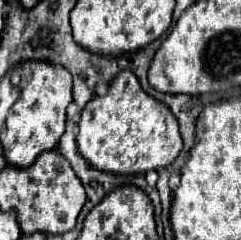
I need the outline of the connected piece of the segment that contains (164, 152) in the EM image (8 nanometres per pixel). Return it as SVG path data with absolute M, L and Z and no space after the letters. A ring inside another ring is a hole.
M124 69L110 83L106 95L102 95L102 97L94 95L92 101L88 101L86 109L80 115L76 145L78 145L80 155L94 169L100 169L100 171L112 173L112 175L138 175L138 173L146 173L146 171L170 165L182 151L182 137L178 133L176 117L172 113L168 113L168 107L164 103L156 101L154 97L150 97L148 93L144 93L138 77L130 69Z

